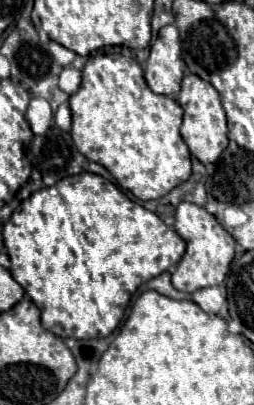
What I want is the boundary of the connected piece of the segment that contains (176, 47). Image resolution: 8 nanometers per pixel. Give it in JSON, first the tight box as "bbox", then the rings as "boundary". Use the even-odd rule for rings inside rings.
{"bbox":[145,26,185,96],"boundary":[[[163,26],[151,46],[145,68],[145,80],[155,94],[175,96],[181,86],[185,62],[181,60],[181,42],[177,26]]]}

